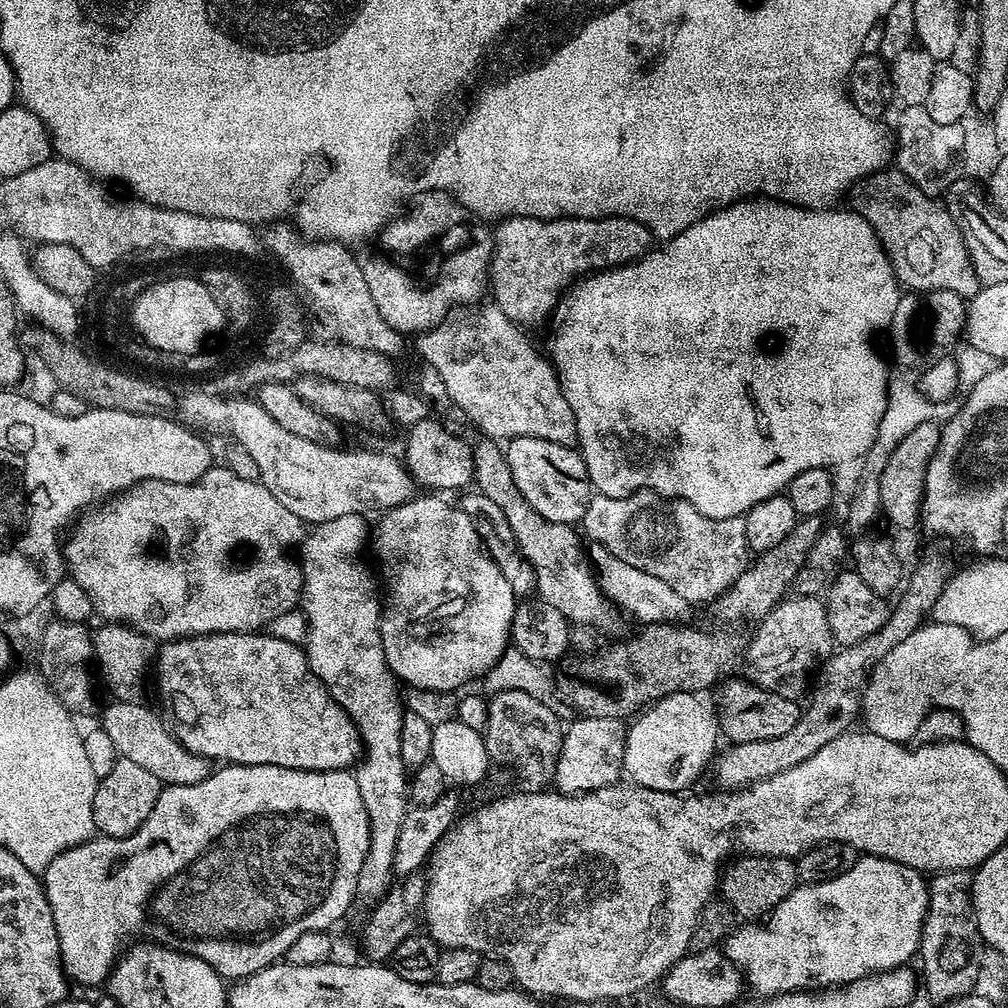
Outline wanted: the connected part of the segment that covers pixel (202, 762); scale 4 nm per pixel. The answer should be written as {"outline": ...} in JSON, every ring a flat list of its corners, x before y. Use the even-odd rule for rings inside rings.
{"outline":[[112,702,104,712,104,732,116,747,117,757,150,770,150,774,154,774,154,778,158,778,164,786,205,780,210,773,210,761,205,756,186,750,166,720,165,724,163,718,154,709,147,708,144,702]]}

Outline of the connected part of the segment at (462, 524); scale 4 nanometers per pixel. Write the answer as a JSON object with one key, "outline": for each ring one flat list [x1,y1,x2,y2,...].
{"outline":[[417,495,381,515,384,517,376,528,376,548,388,571,388,592,386,588,386,603,380,613,380,641,384,661,409,689,456,694,463,684,479,676,487,677,509,647,518,597,488,555,472,520,460,506,447,504,436,496,439,495]]}

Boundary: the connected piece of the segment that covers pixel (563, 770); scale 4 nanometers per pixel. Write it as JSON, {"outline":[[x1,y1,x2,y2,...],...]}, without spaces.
{"outline":[[580,716,572,725,567,725,564,741,561,744,561,752,558,754,556,762,555,791,563,792,566,796,578,796,586,792,602,790,621,779,621,752,624,749,625,729,622,726,620,728,620,723,619,719,607,720,593,716]]}

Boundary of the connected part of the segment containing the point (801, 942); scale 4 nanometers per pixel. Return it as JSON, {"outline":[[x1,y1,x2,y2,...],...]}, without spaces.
{"outline":[[861,855,854,862,854,866,850,866,850,870,846,870,834,878,823,880,817,884,801,883,774,911,768,913,763,922,752,922,747,926,740,926,744,928,737,927,729,935,728,939,723,941,722,951,728,957,730,963,740,969,747,987,749,984,757,992,753,993,760,998,779,996,781,992,803,992,805,990,838,988,842,984,849,984,863,976,873,976,876,972,885,972,891,968,899,968,907,965,909,963,908,959,911,956,913,959,920,951,920,935,922,934,922,926,924,925,927,909,928,886,925,877,921,873,905,864,899,864,893,860,883,860,881,856]]}

